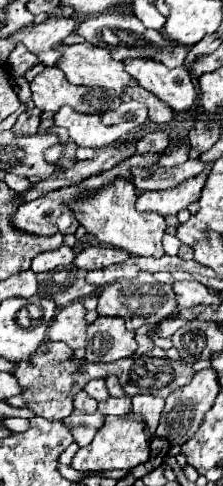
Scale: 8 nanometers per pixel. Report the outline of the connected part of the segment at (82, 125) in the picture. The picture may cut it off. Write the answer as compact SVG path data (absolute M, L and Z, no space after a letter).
M125 100L117 110L103 112L103 114L79 114L79 112L71 110L71 106L63 106L55 114L55 124L65 126L69 130L71 140L77 146L87 146L87 148L103 148L103 146L111 146L119 140L125 140L127 136L131 136L135 132L135 128L139 128L145 122L147 122L147 108L145 108L145 104L135 102L135 100Z

